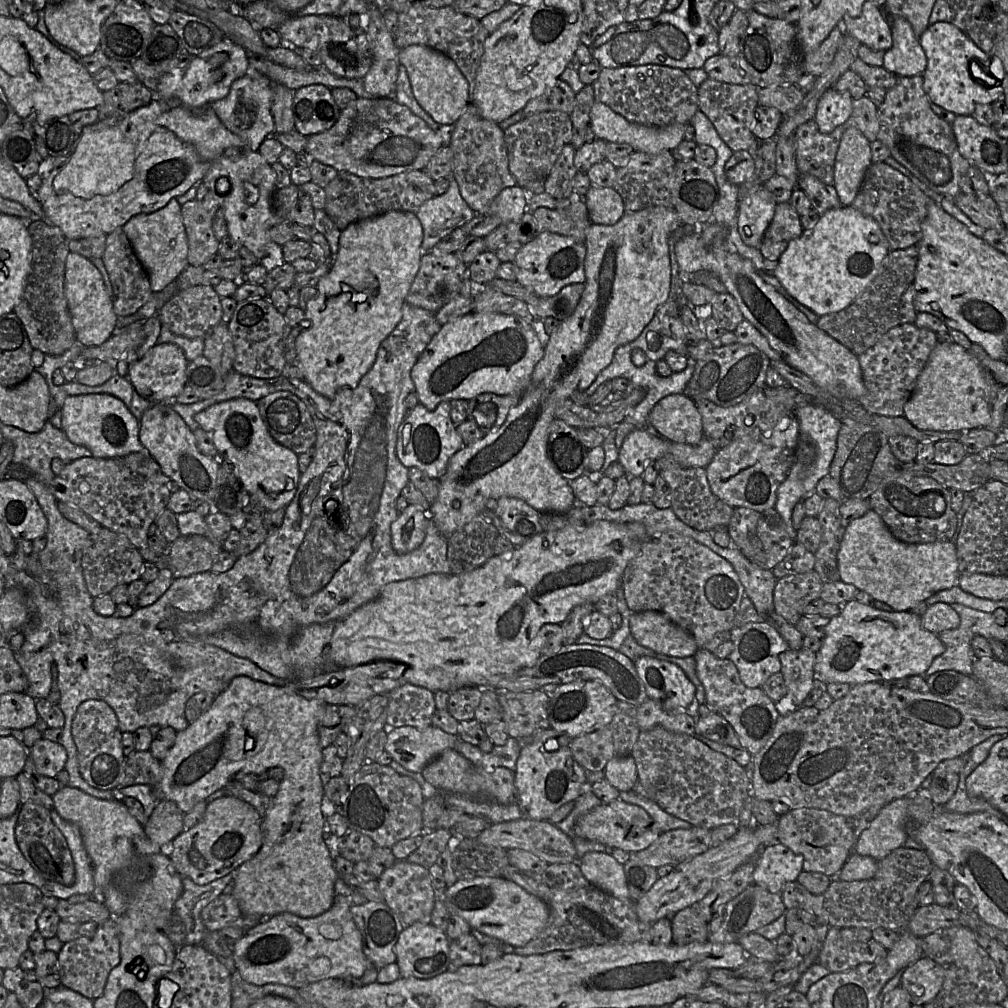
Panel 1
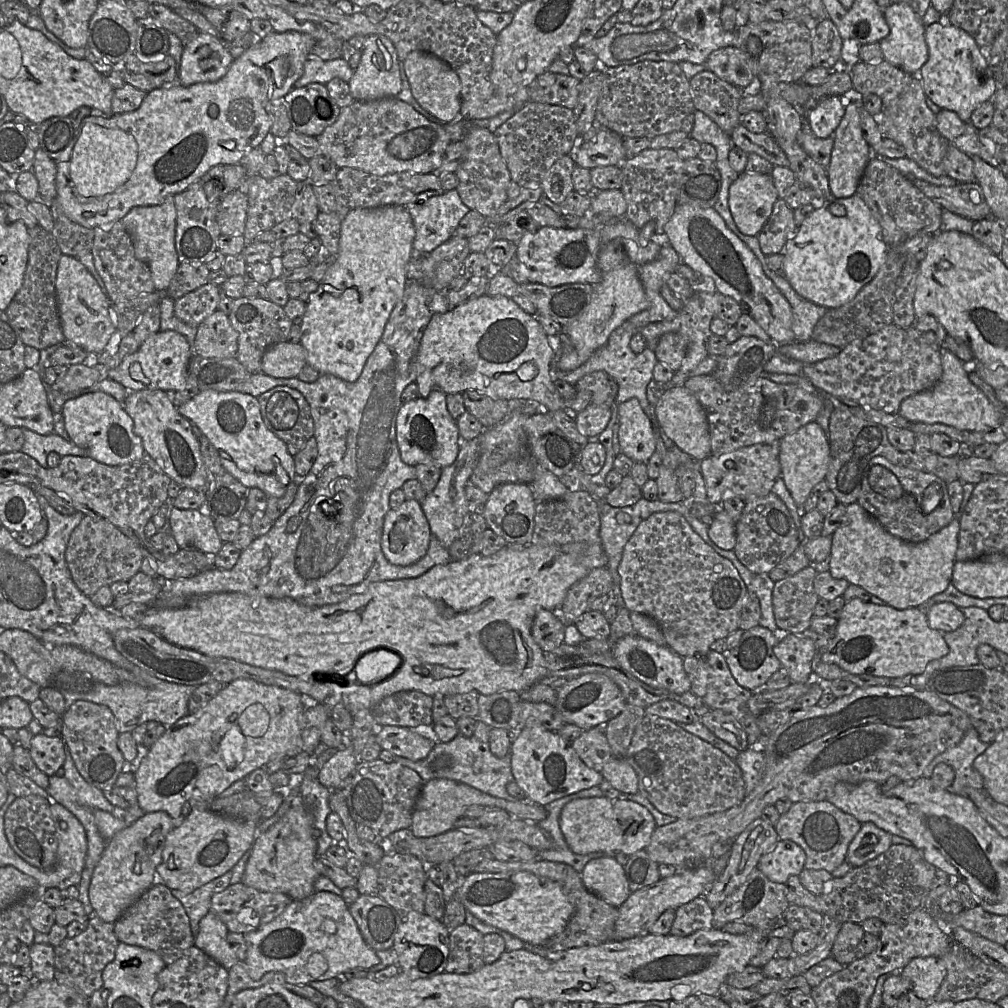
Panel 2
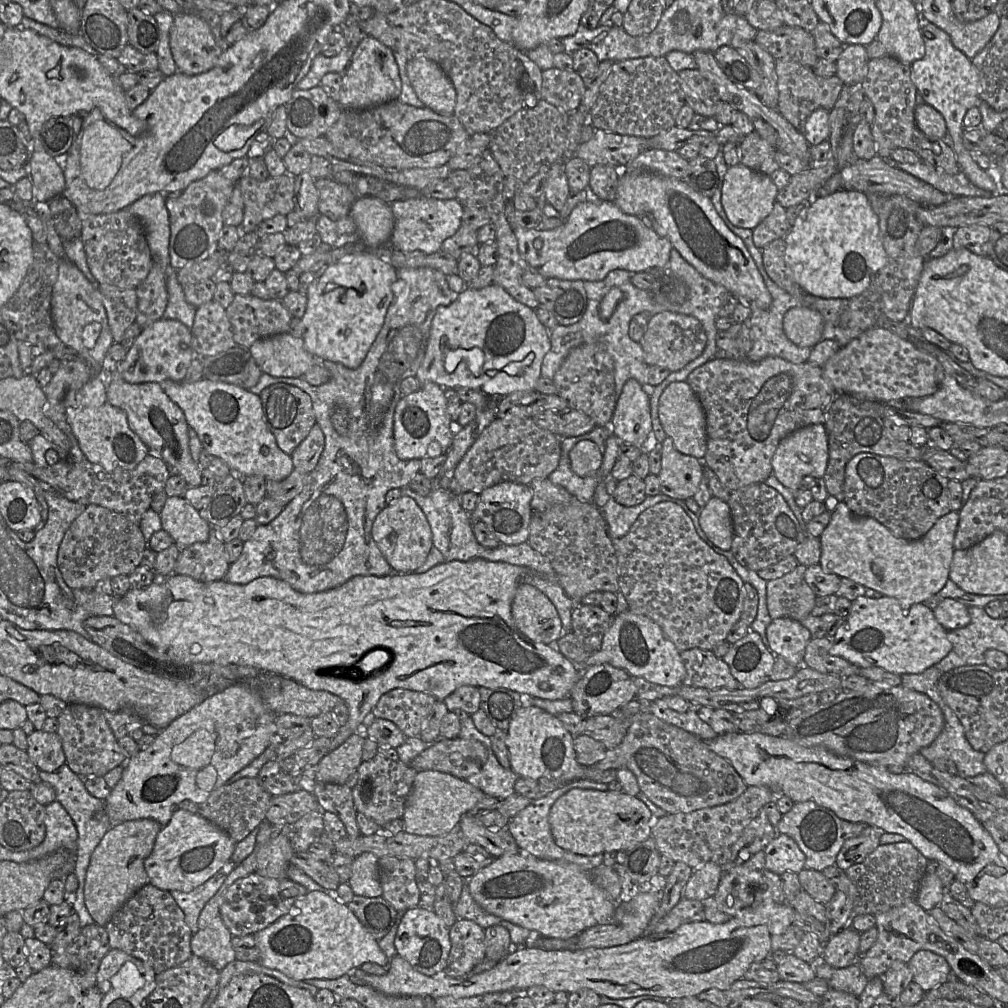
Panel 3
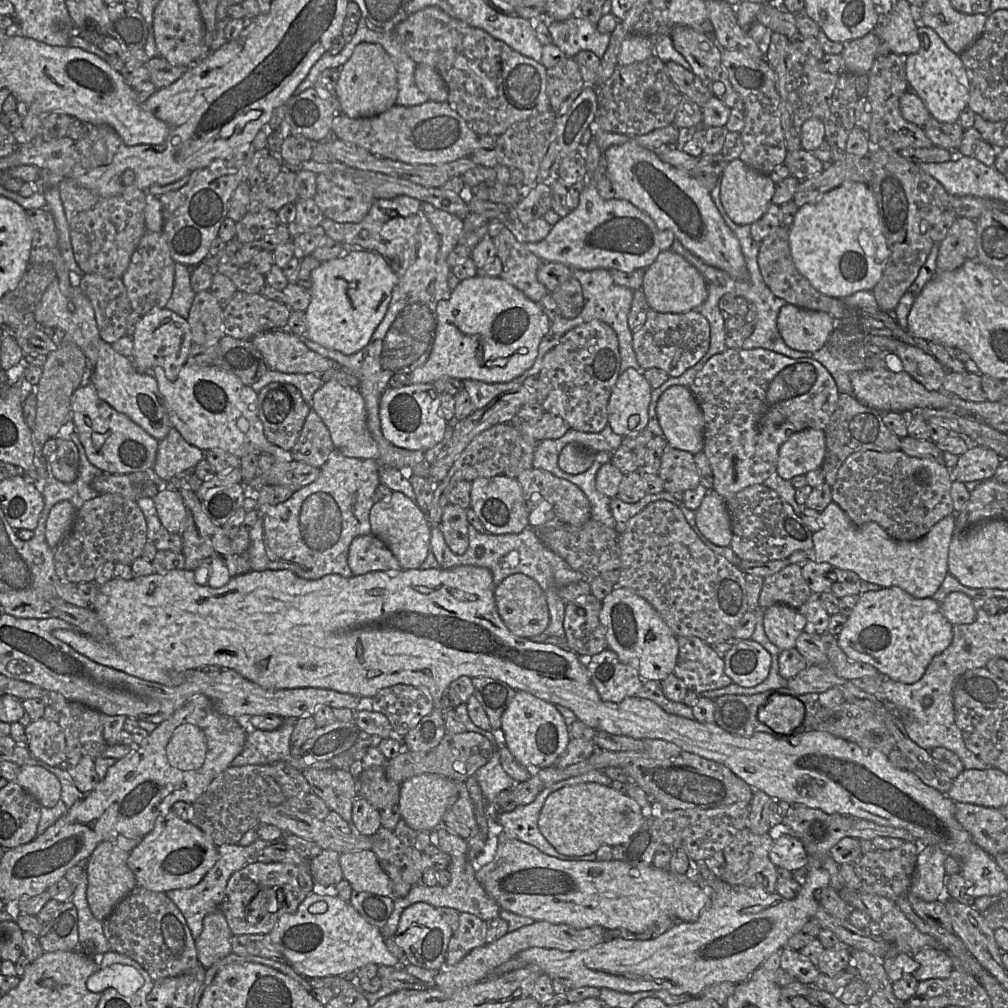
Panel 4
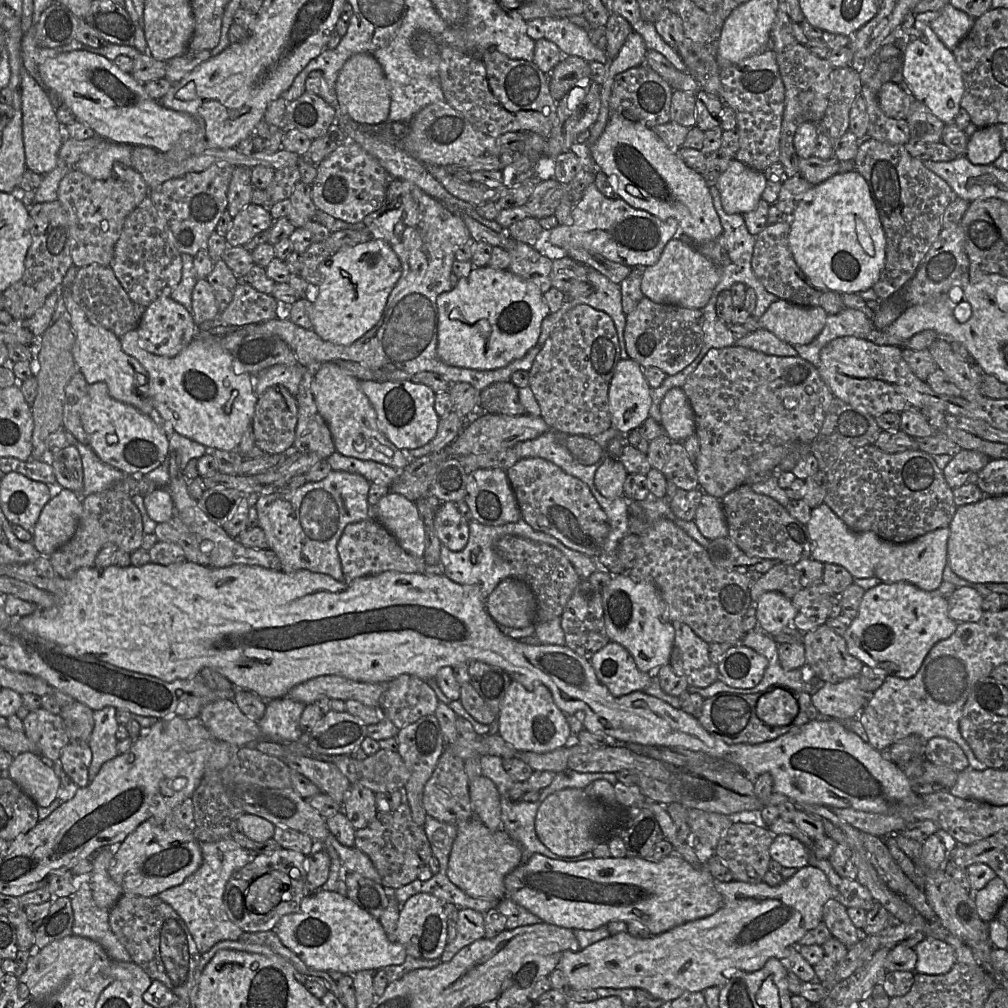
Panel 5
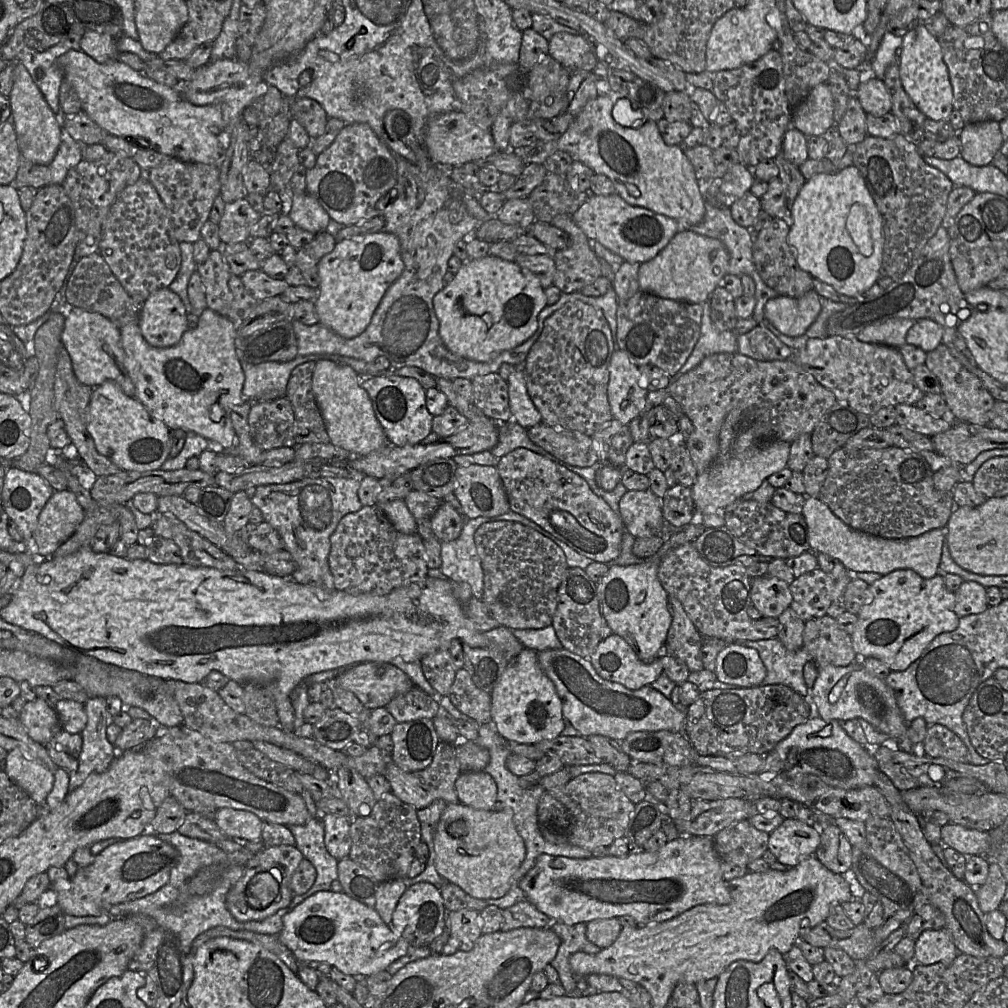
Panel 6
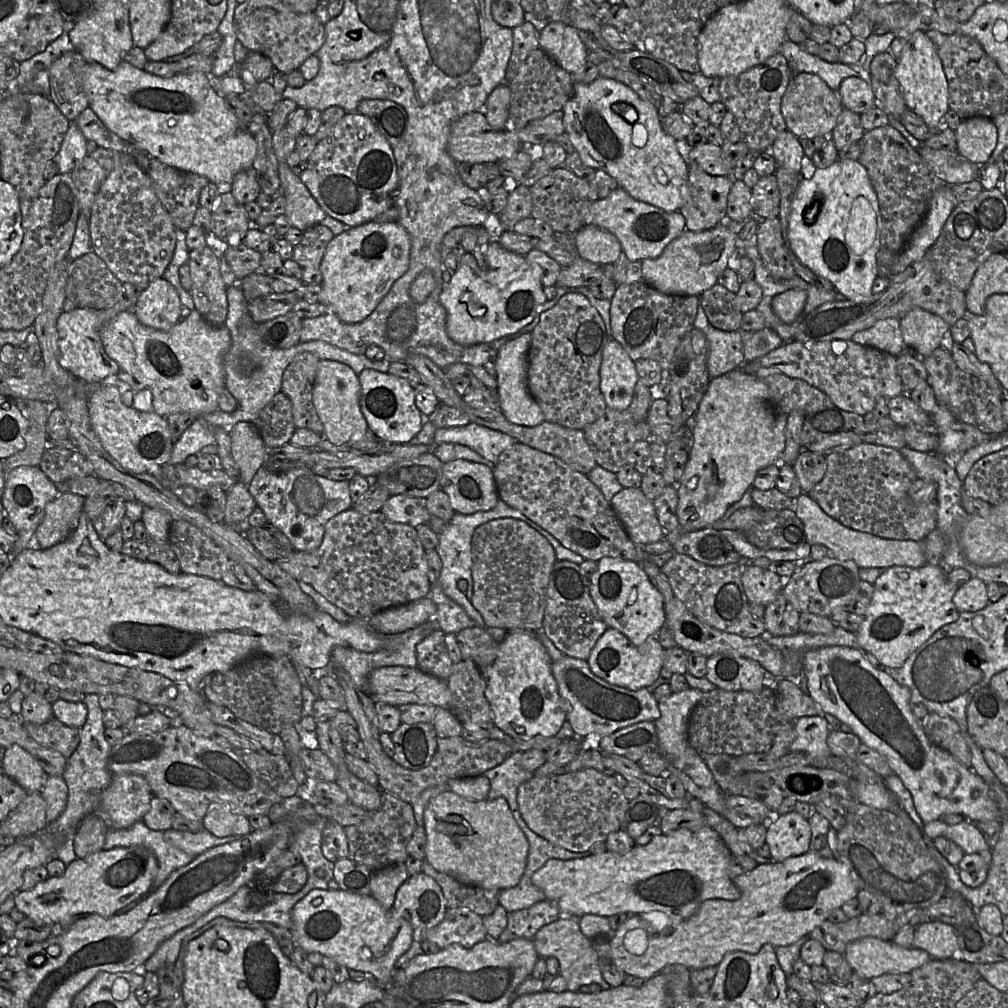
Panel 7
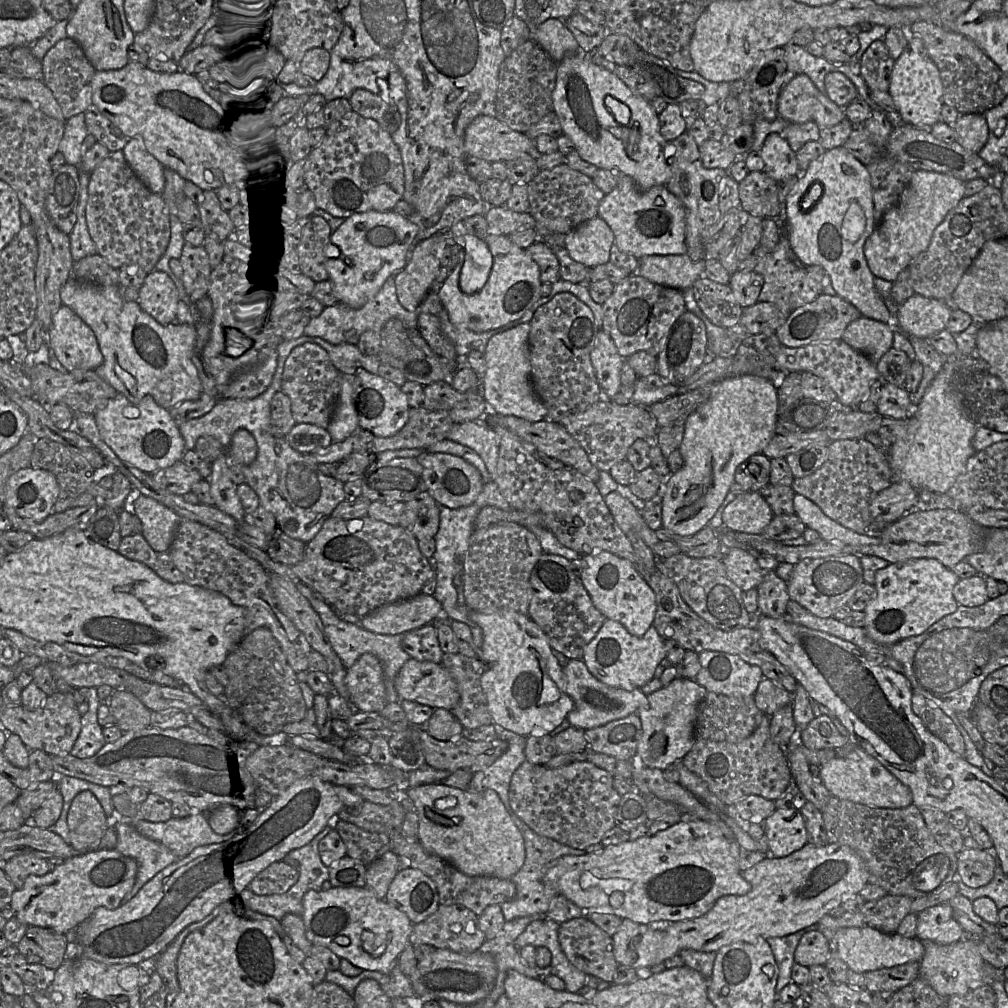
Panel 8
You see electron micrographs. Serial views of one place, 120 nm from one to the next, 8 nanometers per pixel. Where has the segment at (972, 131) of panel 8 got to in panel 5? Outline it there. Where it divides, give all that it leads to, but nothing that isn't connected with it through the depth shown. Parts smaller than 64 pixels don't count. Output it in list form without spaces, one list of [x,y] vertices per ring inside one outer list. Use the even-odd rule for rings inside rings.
[[[998,125],[978,127],[969,137],[965,156],[975,165],[992,164],[1003,152],[1003,139]]]

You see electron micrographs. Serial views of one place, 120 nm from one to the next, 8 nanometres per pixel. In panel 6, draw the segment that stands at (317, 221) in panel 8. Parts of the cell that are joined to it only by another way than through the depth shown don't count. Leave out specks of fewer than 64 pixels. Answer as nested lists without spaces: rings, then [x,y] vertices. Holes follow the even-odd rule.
[[[322,231],[317,233],[309,244],[297,251],[296,267],[301,270],[307,286],[319,288],[318,264],[325,255],[334,250],[336,243],[335,237],[327,231]]]

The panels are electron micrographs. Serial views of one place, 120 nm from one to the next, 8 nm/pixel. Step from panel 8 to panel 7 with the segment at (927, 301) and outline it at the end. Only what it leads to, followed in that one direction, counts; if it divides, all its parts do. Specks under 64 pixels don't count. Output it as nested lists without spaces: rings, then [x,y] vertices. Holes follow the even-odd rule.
[[[914,308],[900,318],[900,328],[906,346],[925,357],[941,346],[950,326],[938,315]]]

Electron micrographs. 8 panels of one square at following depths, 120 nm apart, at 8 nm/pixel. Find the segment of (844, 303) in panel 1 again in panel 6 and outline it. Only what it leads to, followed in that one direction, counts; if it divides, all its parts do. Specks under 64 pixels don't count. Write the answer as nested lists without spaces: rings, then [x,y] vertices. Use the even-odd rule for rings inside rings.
[[[854,165],[806,180],[792,206],[788,244],[799,267],[838,292],[857,297],[879,275],[883,259],[883,218]]]

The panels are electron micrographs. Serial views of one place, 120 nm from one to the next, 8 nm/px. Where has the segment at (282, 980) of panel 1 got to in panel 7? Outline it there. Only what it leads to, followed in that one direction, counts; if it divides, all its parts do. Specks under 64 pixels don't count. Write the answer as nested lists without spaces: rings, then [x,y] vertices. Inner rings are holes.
[[[313,889],[292,909],[292,932],[295,946],[306,953],[318,952],[334,959],[348,969],[370,973],[377,982],[390,986],[391,974],[397,959],[404,954],[413,942],[411,924],[397,916],[393,910],[385,909],[372,895],[360,895],[341,889]]]

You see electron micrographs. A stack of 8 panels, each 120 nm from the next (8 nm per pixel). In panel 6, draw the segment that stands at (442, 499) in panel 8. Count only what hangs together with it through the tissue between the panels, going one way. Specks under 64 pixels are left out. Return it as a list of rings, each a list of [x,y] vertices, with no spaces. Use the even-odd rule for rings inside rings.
[[[458,466],[453,494],[462,505],[465,519],[495,517],[510,511],[507,495],[495,466]]]

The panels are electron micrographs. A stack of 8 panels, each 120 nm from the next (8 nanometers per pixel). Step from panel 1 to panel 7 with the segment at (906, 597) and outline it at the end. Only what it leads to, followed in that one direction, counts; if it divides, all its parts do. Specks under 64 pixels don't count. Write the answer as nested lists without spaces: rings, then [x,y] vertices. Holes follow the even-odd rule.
[[[802,492],[794,500],[795,512],[802,521],[806,533],[806,542],[810,545],[821,544],[828,548],[831,555],[840,560],[851,560],[862,567],[888,568],[891,566],[921,567],[927,564],[923,540],[899,540],[847,527],[826,514],[819,504],[807,493]]]

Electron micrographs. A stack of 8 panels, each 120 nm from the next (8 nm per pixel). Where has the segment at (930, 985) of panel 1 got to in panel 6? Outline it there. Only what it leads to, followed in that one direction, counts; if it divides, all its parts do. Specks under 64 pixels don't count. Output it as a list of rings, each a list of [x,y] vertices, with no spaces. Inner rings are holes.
[[[947,929],[925,930],[916,940],[914,962],[922,965],[950,964],[958,954]]]

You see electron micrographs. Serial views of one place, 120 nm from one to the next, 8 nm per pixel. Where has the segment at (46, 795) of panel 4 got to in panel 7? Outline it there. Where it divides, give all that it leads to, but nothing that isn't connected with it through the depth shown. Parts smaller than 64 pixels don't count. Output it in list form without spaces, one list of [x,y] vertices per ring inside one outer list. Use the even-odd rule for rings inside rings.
[[[17,744],[6,748],[3,766],[5,775],[23,787],[27,793],[42,792],[49,777],[38,761]]]

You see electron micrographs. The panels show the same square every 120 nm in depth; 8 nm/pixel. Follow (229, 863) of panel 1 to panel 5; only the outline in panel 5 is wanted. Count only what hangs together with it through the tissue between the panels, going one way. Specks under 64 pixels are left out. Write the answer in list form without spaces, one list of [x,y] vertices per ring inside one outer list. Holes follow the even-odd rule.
[[[149,819],[117,846],[109,874],[120,885],[123,894],[150,897],[182,884],[201,863],[200,844],[193,835],[193,828],[165,830],[154,819]]]

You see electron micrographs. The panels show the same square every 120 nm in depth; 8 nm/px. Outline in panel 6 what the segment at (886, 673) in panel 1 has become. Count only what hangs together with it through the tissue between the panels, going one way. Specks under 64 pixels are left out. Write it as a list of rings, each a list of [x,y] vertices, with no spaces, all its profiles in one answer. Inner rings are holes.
[[[912,569],[894,570],[870,585],[869,597],[857,614],[858,621],[851,634],[853,649],[860,658],[874,657],[884,662],[891,671],[904,671],[937,635],[957,628],[960,617],[954,611],[954,605],[955,592],[946,587],[940,572],[932,578],[924,578]]]

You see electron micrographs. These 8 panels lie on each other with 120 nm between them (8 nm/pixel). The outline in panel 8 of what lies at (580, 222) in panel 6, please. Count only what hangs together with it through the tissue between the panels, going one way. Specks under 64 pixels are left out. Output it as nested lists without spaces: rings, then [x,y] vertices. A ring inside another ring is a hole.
[[[619,174],[616,187],[600,201],[598,216],[611,228],[618,248],[638,259],[649,255],[679,255],[687,252],[686,209],[666,186],[640,191],[630,176]]]

